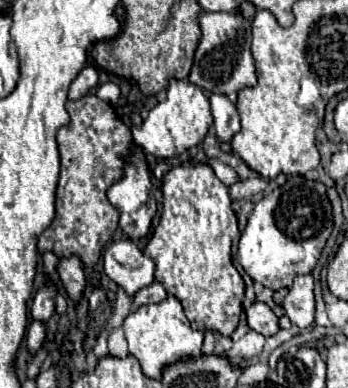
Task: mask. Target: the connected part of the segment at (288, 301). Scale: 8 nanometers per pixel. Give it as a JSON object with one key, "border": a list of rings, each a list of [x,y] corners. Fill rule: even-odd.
{"border":[[[301,275],[293,281],[293,287],[285,295],[281,307],[285,315],[297,327],[309,327],[315,315],[315,297],[313,297],[313,277]]]}

